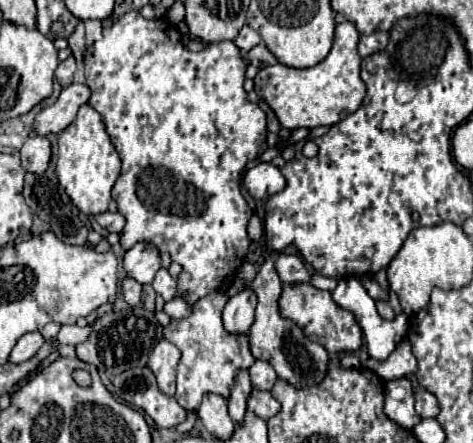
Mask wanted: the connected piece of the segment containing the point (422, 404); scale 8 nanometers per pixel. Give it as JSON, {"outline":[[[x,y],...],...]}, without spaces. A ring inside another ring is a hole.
{"outline":[[[417,391],[415,393],[415,411],[427,419],[427,417],[437,417],[439,407],[437,407],[437,399],[433,393],[429,391]]]}

